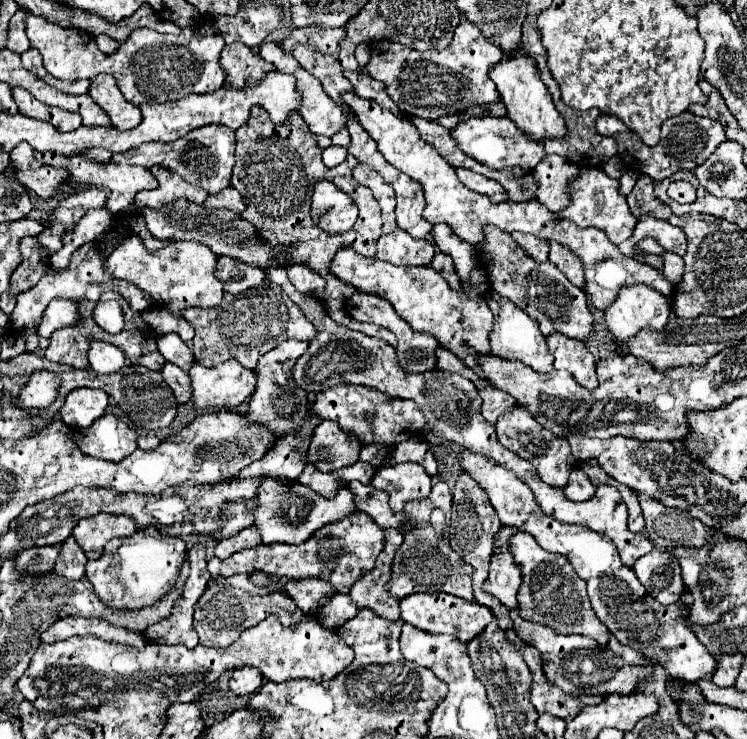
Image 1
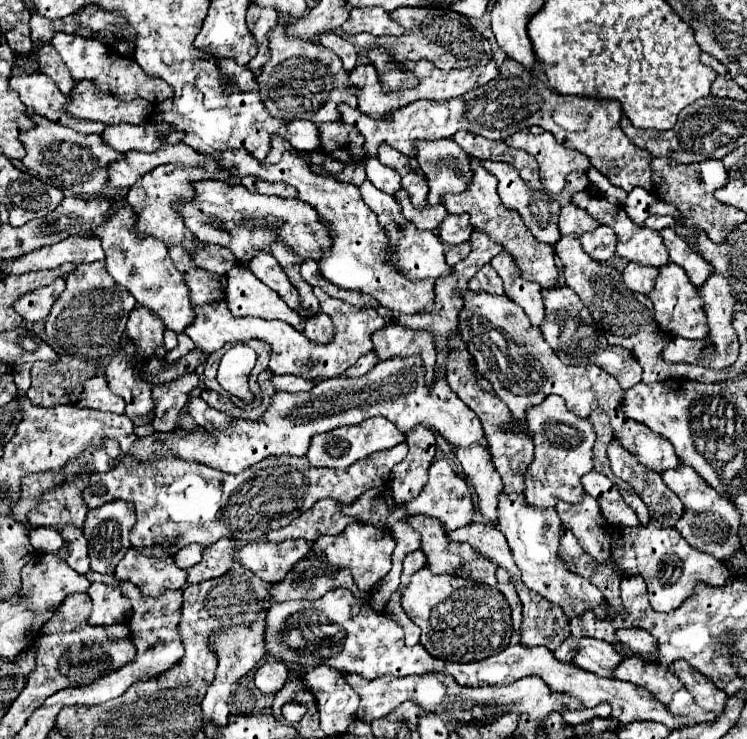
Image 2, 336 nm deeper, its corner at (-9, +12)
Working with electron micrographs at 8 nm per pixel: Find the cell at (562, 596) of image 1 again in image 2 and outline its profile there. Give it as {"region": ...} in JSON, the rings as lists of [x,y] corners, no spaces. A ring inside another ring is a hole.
{"region":[[[499,494],[499,530],[509,542],[515,564],[523,572],[523,582],[527,588],[535,590],[549,602],[555,602],[563,608],[565,616],[571,620],[573,616],[583,614],[587,608],[595,610],[599,618],[607,616],[603,594],[585,578],[569,572],[565,564],[557,556],[559,548],[559,528],[561,520],[555,508],[533,508],[525,502],[523,494]]]}

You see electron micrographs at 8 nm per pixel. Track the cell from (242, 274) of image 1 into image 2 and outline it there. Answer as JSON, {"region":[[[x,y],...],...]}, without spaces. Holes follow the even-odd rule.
{"region":[[[259,252],[259,254],[249,262],[249,268],[251,268],[251,272],[253,272],[263,284],[267,284],[271,290],[275,290],[275,292],[285,300],[285,304],[287,304],[291,310],[297,310],[299,316],[303,316],[303,318],[311,316],[309,312],[303,312],[303,306],[301,306],[301,300],[299,300],[299,292],[291,286],[291,282],[287,280],[283,268],[279,266],[279,262],[273,258],[271,252]]]}

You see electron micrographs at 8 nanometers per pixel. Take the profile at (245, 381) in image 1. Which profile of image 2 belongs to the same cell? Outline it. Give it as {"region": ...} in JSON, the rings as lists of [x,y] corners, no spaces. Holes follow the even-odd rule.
{"region":[[[233,346],[227,350],[219,362],[217,370],[217,382],[223,390],[227,390],[231,396],[243,400],[245,404],[253,402],[253,394],[249,390],[249,374],[255,366],[255,352],[247,346]]]}

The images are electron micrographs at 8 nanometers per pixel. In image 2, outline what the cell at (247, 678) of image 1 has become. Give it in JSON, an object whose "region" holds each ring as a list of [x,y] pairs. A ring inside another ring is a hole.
{"region":[[[271,660],[271,662],[265,662],[263,666],[259,666],[259,670],[255,672],[255,684],[261,692],[275,694],[283,688],[287,676],[289,676],[287,666],[279,660]]]}

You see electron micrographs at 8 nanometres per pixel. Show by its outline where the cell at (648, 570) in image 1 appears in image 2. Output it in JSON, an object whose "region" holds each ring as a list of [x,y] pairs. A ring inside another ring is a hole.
{"region":[[[639,526],[639,528],[615,528],[611,532],[611,556],[625,576],[643,576],[647,580],[649,602],[657,612],[671,612],[695,594],[695,584],[723,586],[731,572],[721,560],[691,548],[675,528]]]}

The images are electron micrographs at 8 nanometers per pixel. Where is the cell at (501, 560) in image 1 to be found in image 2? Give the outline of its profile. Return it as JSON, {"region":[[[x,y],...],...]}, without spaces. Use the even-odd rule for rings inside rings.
{"region":[[[473,444],[467,448],[453,448],[453,452],[477,492],[479,512],[485,518],[497,522],[497,496],[503,490],[503,482],[495,472],[489,450],[481,444]]]}

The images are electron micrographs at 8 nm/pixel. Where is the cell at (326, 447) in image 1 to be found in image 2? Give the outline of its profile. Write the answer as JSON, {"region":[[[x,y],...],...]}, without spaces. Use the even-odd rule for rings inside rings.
{"region":[[[375,416],[375,418],[363,420],[361,424],[335,428],[331,432],[315,436],[311,440],[311,448],[307,452],[307,460],[311,462],[311,466],[319,466],[319,468],[349,468],[357,460],[367,458],[373,452],[389,450],[389,448],[393,448],[393,446],[397,446],[401,442],[405,442],[405,434],[399,432],[397,426],[391,424],[387,418]]]}

